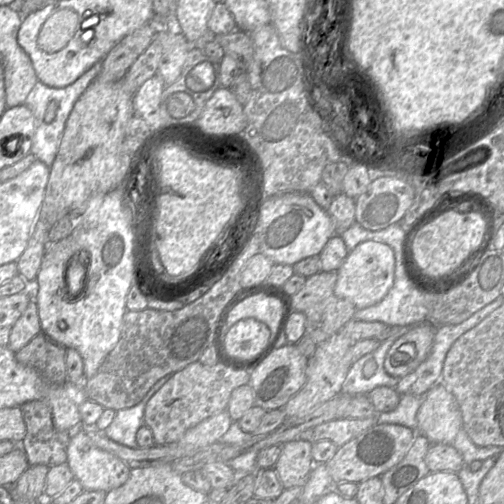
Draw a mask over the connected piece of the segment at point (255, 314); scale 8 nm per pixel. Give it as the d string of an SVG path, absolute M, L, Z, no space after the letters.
M257 294L243 300L230 312L223 335L236 322L246 318L255 318L268 326L269 341L272 340L273 343L280 334L284 316L285 308L278 299Z

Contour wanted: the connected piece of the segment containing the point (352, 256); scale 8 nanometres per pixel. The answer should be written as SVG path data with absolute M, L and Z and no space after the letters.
M368 240L358 244L350 251L337 271L334 287L337 297L349 300L356 309L363 309L379 303L392 288L395 275L395 255L385 243Z

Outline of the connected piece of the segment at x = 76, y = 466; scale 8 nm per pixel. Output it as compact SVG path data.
M83 428L70 433L65 449L71 482L76 481L79 493L104 493L123 485L130 473L121 460L95 448Z

